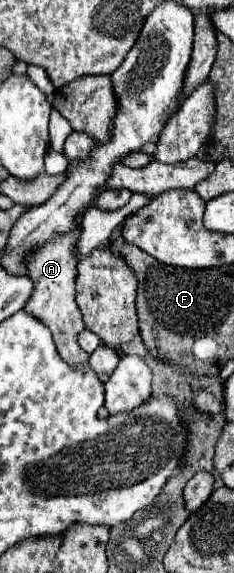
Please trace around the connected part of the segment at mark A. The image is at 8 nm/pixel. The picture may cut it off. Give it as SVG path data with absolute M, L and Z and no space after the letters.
M82 216L76 218L74 228L66 234L56 234L54 238L50 238L48 242L44 242L44 246L38 246L36 250L32 250L32 254L28 254L28 262L26 262L26 276L30 276L30 280L34 282L34 290L28 298L28 302L24 304L24 310L34 318L38 318L42 324L46 324L54 336L56 348L60 352L60 356L66 362L88 362L88 354L84 354L84 350L80 350L78 346L78 334L84 330L84 322L82 322L82 312L76 304L76 290L74 290L74 280L76 280L76 264L78 264L78 248L76 242L80 238L82 232Z

